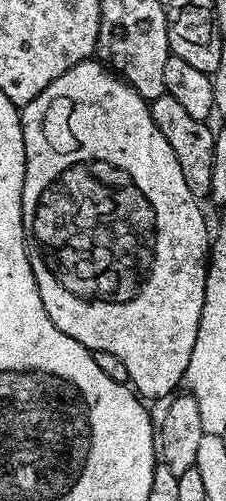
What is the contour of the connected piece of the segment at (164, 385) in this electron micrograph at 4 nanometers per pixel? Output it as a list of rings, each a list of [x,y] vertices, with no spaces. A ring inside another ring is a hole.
[[[88,59],[69,67],[65,75],[57,75],[37,99],[22,106],[23,142],[25,143],[25,179],[23,180],[23,235],[27,242],[27,258],[49,319],[57,331],[65,331],[69,339],[77,339],[84,347],[96,354],[108,353],[123,364],[130,382],[140,398],[170,398],[186,378],[189,359],[193,355],[193,343],[197,343],[197,327],[201,319],[201,307],[205,303],[205,279],[209,260],[209,229],[199,210],[200,202],[189,191],[181,176],[181,167],[169,147],[165,135],[157,131],[153,123],[151,106],[143,96],[126,81],[120,79],[107,66],[95,59]]]

